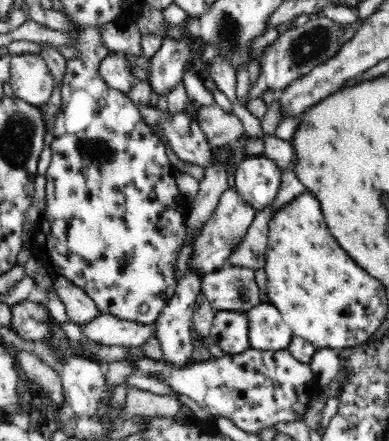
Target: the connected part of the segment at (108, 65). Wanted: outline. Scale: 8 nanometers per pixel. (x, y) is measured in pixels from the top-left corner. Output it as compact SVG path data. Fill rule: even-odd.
M123 52L112 53L104 57L98 65L97 75L110 88L121 90L128 94L130 88L134 86L138 80L132 74L130 69L130 61Z

